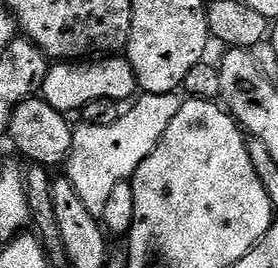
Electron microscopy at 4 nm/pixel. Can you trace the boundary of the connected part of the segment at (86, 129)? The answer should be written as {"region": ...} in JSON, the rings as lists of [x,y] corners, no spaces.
{"region":[[[177,92],[142,93],[132,103],[134,106],[130,110],[126,109],[119,120],[115,120],[115,124],[81,124],[74,129],[69,160],[64,163],[63,170],[75,192],[79,192],[83,204],[87,204],[87,212],[91,212],[91,216],[100,219],[103,208],[107,208],[107,200],[111,197],[115,184],[130,181],[139,164],[143,164],[143,160],[151,156],[163,132],[167,132],[167,124],[171,124],[171,120],[175,120],[175,115],[179,113],[182,101],[182,95]]]}

